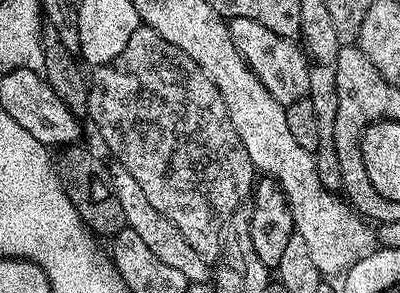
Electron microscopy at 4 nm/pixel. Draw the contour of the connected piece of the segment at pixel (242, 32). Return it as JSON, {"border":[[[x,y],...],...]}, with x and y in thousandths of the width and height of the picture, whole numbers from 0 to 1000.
{"border":[[[588,58],[570,72],[578,143],[588,171],[618,212],[618,225],[658,280],[658,294],[705,362],[720,362],[773,324],[773,239],[778,205],[730,133],[700,123],[668,89],[618,58]]]}

